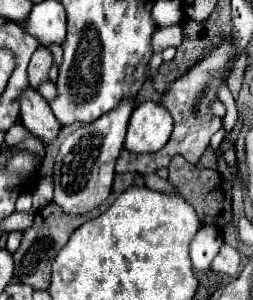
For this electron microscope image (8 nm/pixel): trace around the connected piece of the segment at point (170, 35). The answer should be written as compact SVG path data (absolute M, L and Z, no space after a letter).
M181 23L177 25L171 25L171 27L163 27L163 29L157 29L153 33L153 45L151 45L151 51L153 53L161 53L165 51L167 47L177 47L181 43Z

